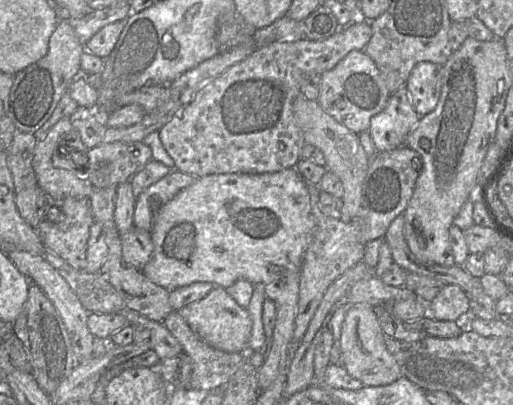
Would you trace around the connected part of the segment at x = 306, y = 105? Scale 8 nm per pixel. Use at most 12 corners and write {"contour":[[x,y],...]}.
{"contour":[[302,94],[293,111],[305,142],[341,180],[340,220],[360,216],[371,160],[358,134]]}

